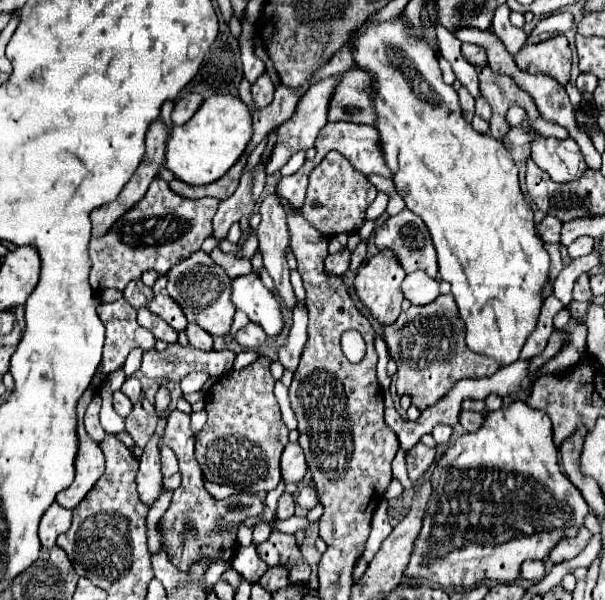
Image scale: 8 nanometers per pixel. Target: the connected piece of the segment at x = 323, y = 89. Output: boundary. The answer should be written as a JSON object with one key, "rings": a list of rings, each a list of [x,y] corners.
{"rings":[[[339,75],[311,85],[309,91],[299,99],[293,117],[277,127],[277,141],[275,141],[275,147],[273,147],[273,151],[271,151],[269,159],[267,159],[267,165],[265,165],[267,175],[279,171],[289,161],[289,157],[295,155],[297,151],[307,151],[307,149],[313,147],[313,143],[317,139],[317,133],[327,123],[327,103],[331,99],[331,87],[335,87],[335,79],[339,79]]]}

